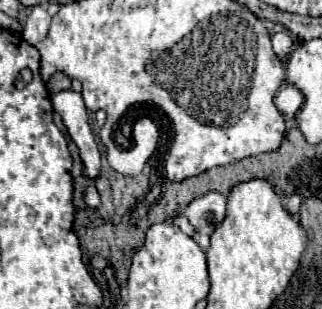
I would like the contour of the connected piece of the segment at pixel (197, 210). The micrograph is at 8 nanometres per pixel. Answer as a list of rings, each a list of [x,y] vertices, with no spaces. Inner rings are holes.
[[[210,191],[204,197],[194,199],[182,211],[182,215],[194,227],[194,231],[206,235],[210,235],[224,221],[224,213],[226,213],[226,197],[216,191]]]

